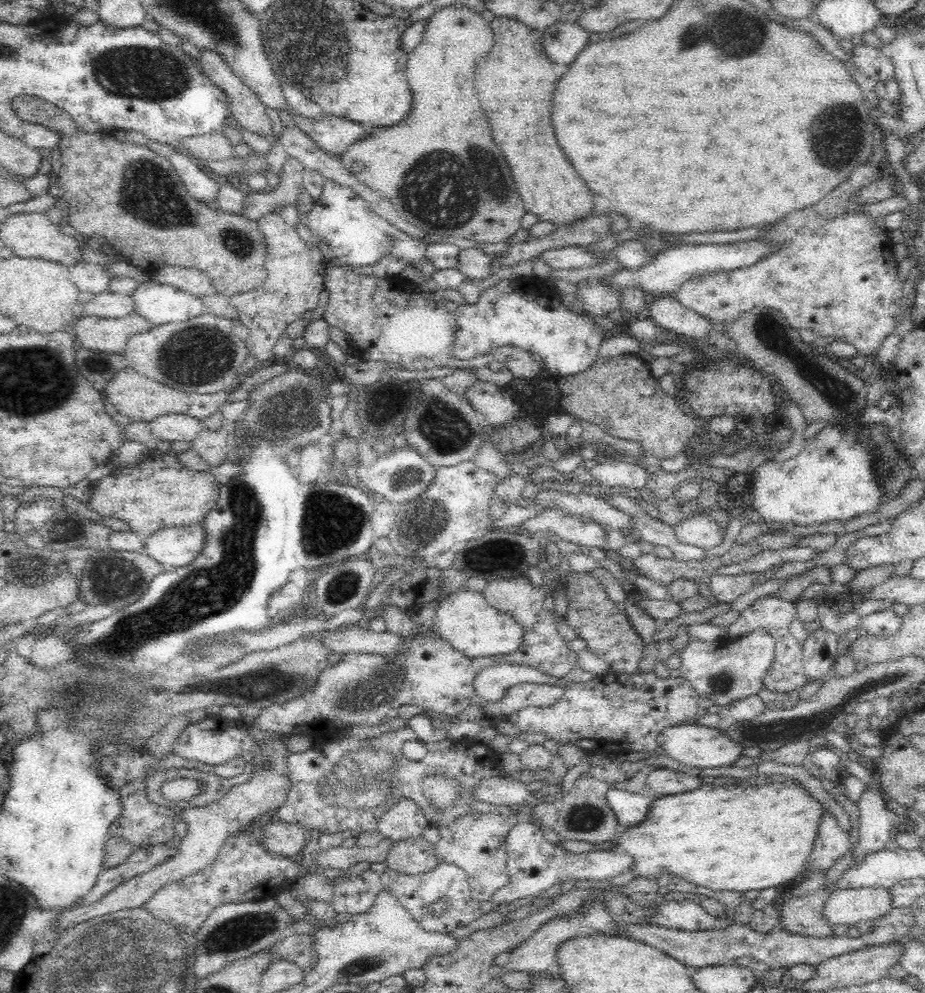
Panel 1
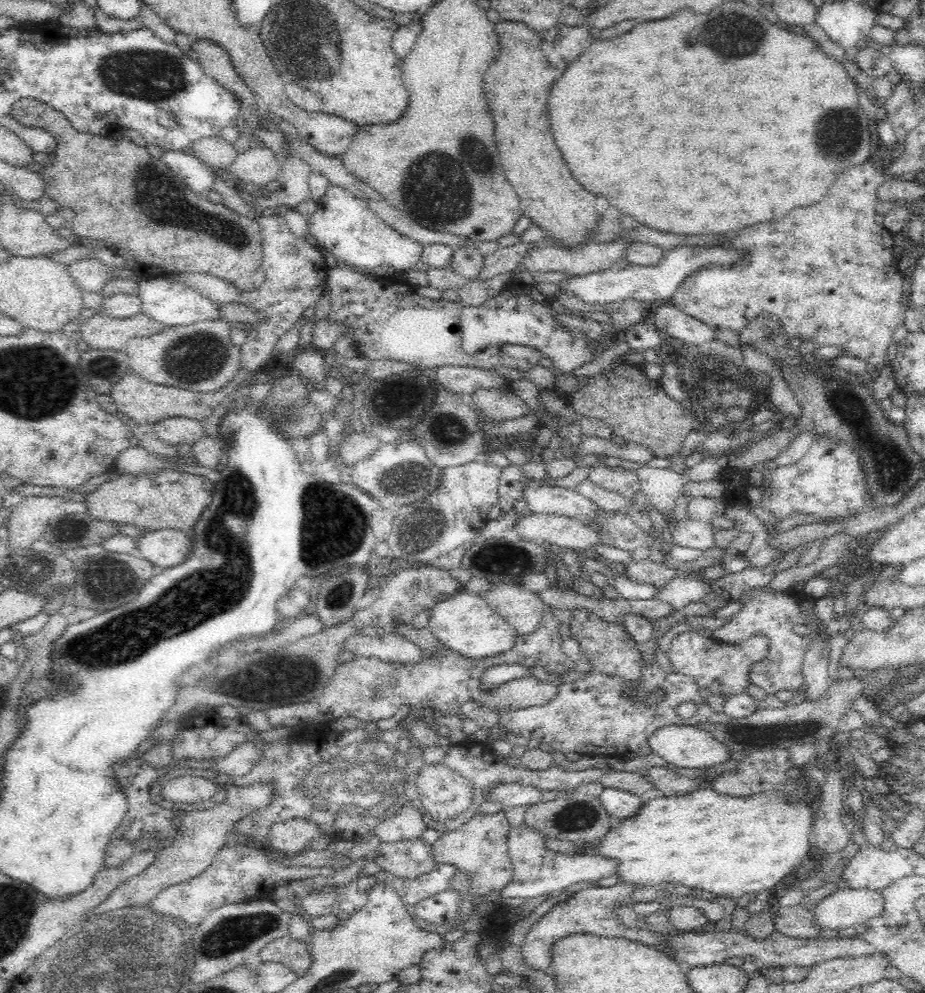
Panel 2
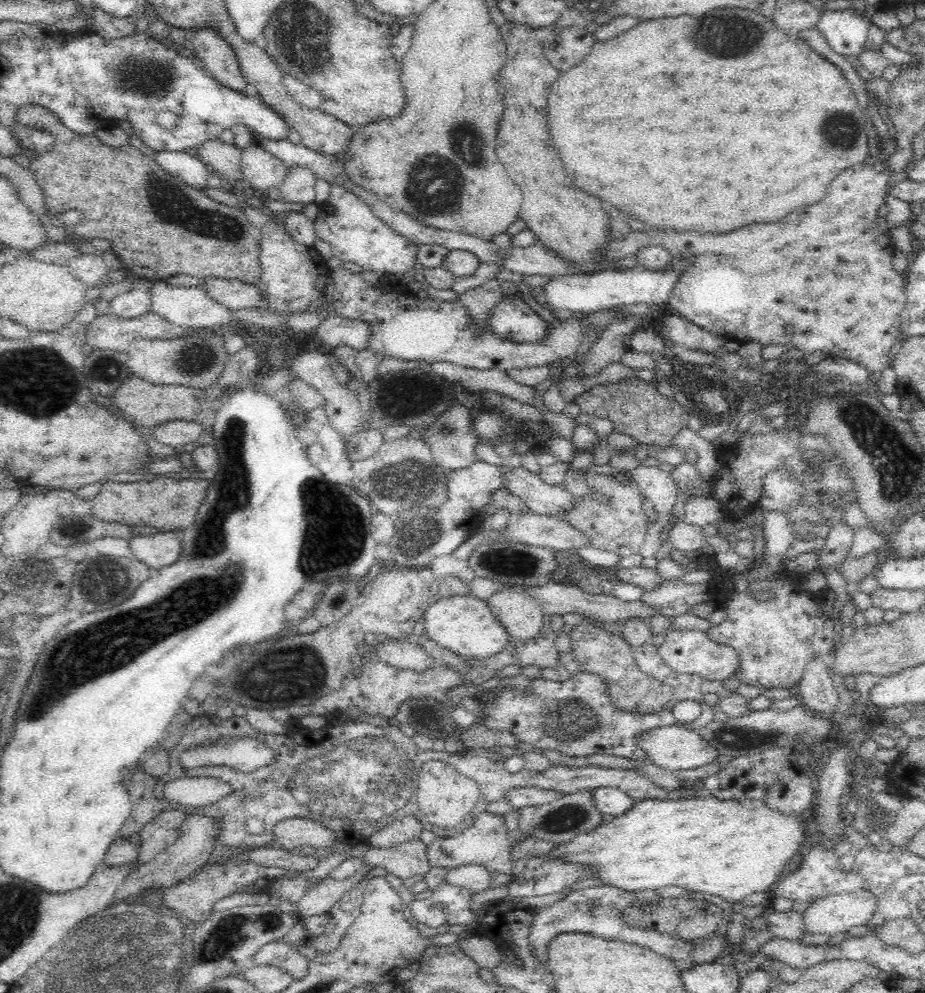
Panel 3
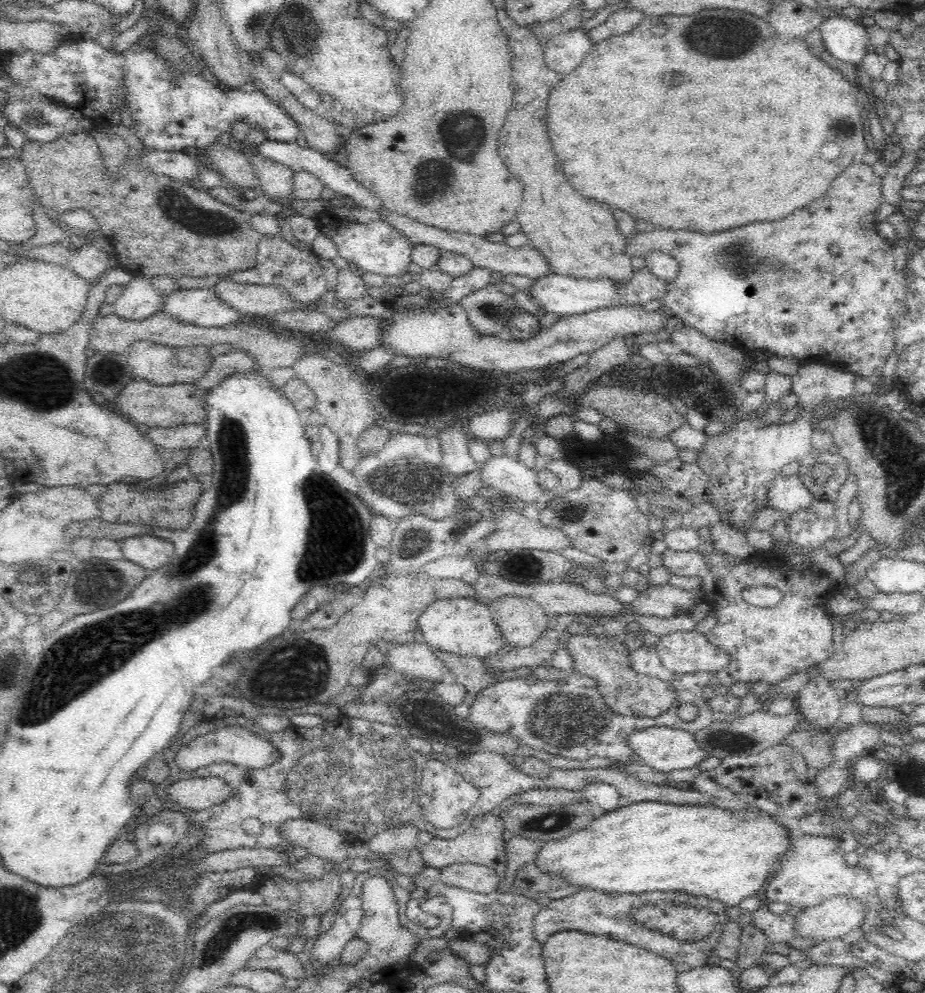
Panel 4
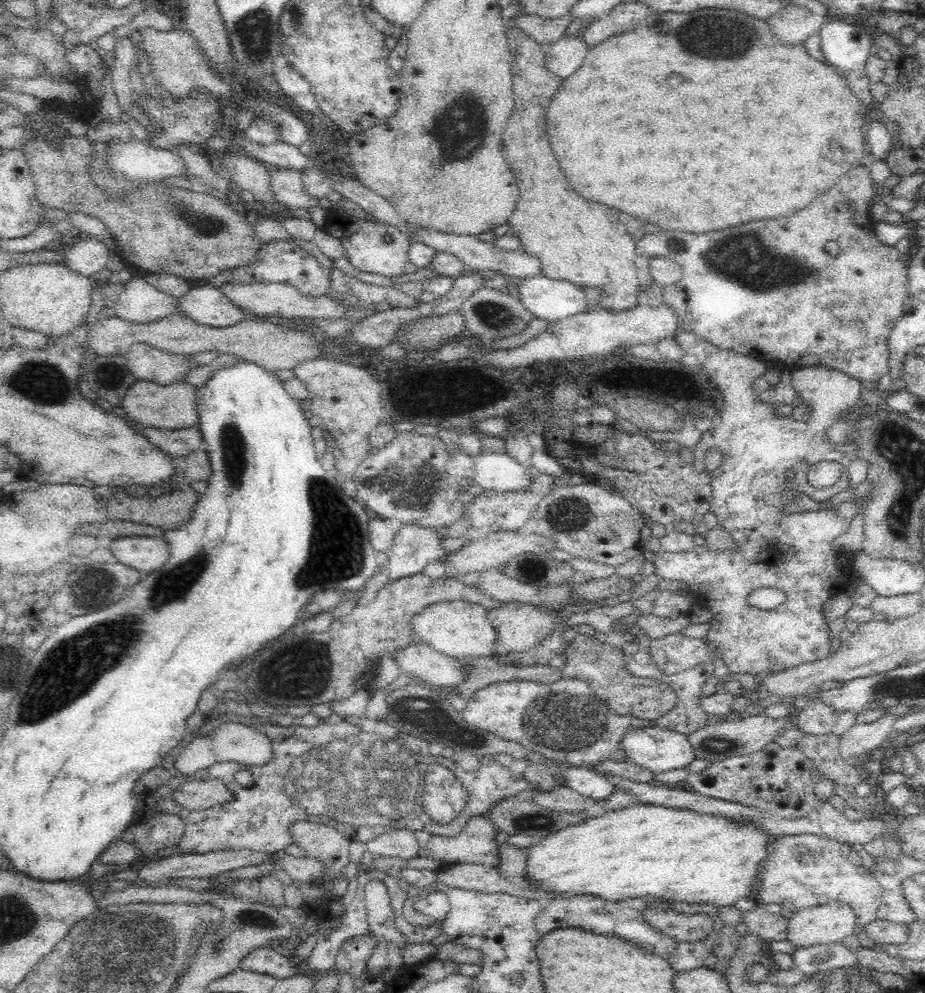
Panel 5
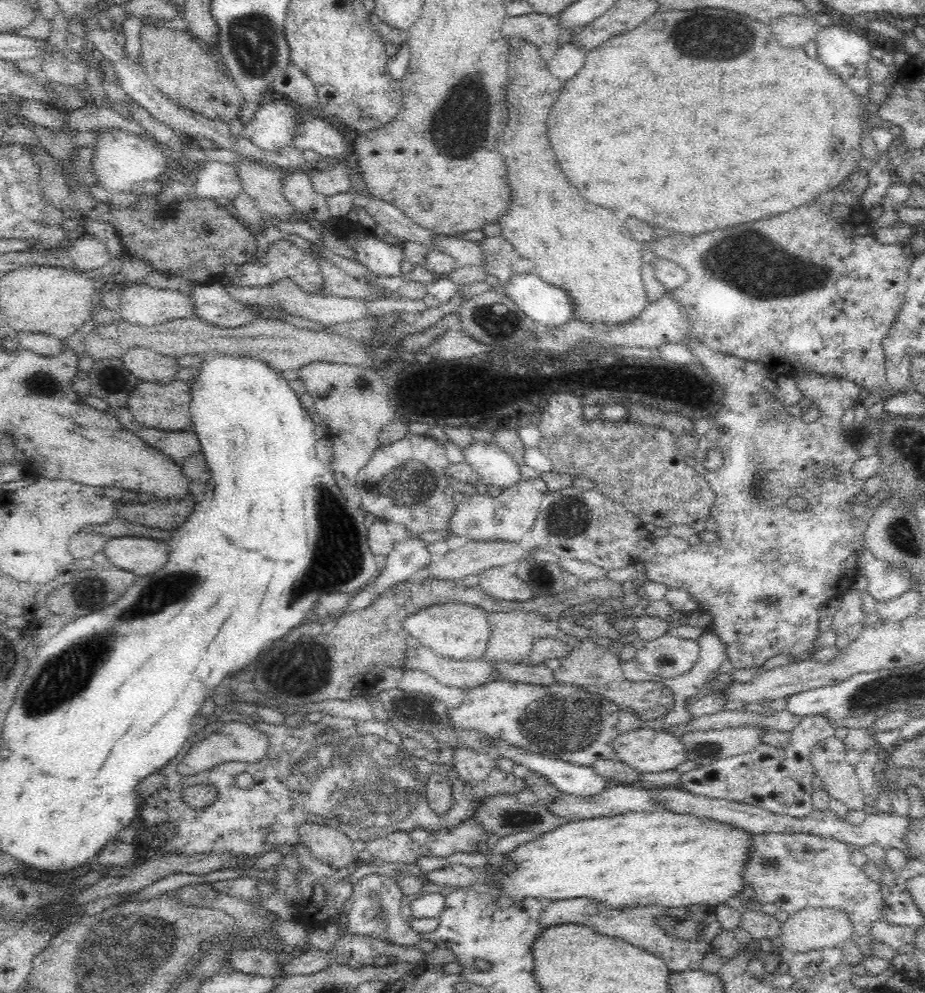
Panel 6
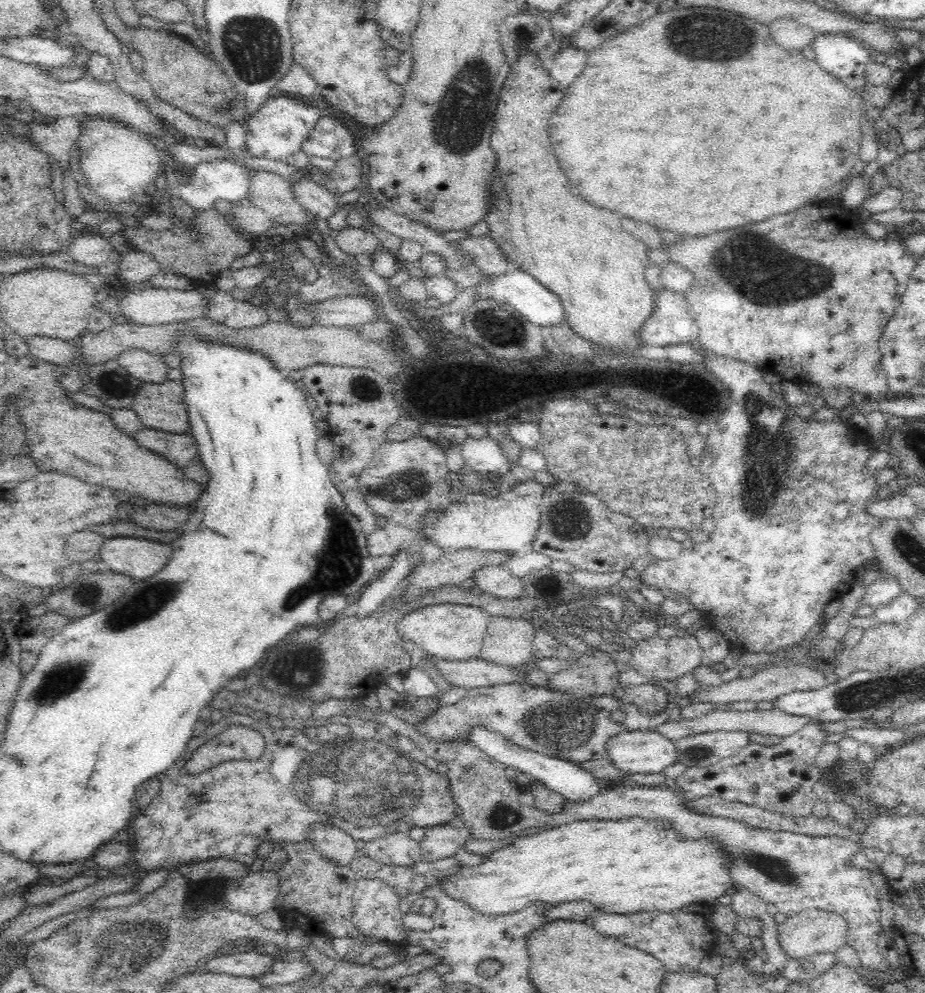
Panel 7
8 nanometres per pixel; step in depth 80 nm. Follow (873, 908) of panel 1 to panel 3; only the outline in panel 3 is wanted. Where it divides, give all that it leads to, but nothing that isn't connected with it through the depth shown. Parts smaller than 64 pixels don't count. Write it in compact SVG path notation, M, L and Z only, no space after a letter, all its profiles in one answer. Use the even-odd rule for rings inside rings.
M870 891L833 894L802 908L804 932L846 933L852 926L867 925L877 906L877 896Z

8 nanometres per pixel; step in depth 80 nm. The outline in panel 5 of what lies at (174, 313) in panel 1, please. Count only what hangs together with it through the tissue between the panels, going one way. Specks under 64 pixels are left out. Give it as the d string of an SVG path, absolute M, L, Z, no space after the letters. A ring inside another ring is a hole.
M195 284L179 298L179 310L192 320L208 326L227 327L250 317L218 287Z

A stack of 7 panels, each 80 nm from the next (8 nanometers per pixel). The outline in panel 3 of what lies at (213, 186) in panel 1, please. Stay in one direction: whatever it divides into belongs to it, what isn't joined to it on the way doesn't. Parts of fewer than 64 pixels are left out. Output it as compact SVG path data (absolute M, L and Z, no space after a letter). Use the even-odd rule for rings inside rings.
M160 151L154 154L154 161L166 173L183 180L196 190L206 188L206 180L211 169L205 165L192 151L170 152Z

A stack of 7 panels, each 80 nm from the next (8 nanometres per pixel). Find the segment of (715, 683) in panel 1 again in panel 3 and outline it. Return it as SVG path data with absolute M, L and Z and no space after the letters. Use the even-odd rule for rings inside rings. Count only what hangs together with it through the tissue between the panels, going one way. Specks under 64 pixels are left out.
M667 630L661 646L657 647L663 661L671 668L672 673L699 674L704 680L724 680L734 678L738 670L738 657L732 647L712 642L705 633L699 630Z

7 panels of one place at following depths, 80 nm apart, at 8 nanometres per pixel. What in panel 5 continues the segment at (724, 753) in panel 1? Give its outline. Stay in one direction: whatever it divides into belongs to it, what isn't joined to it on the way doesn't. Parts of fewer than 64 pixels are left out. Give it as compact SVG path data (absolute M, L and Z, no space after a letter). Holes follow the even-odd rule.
M656 727L628 731L627 734L622 736L618 748L626 754L627 761L653 773L684 769L692 760L695 760L693 749L689 744L689 740L686 739L686 735Z

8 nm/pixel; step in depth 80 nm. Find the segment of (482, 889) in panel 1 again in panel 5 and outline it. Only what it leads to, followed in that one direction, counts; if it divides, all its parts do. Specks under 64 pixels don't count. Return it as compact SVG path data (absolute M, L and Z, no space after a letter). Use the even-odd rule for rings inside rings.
M486 817L468 820L468 825L454 837L432 835L418 851L419 856L445 863L483 863L498 866L499 847L494 841L497 829ZM445 862L445 863L444 863Z

